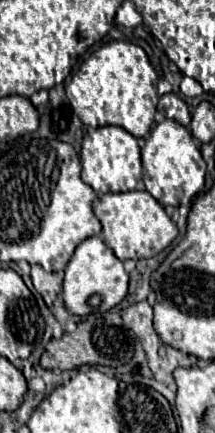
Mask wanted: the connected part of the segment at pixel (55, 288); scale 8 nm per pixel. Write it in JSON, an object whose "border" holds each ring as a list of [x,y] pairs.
{"border":[[[32,265],[30,277],[36,291],[44,297],[46,305],[52,305],[54,299],[62,292],[64,272],[48,272],[44,271],[40,265]]]}

